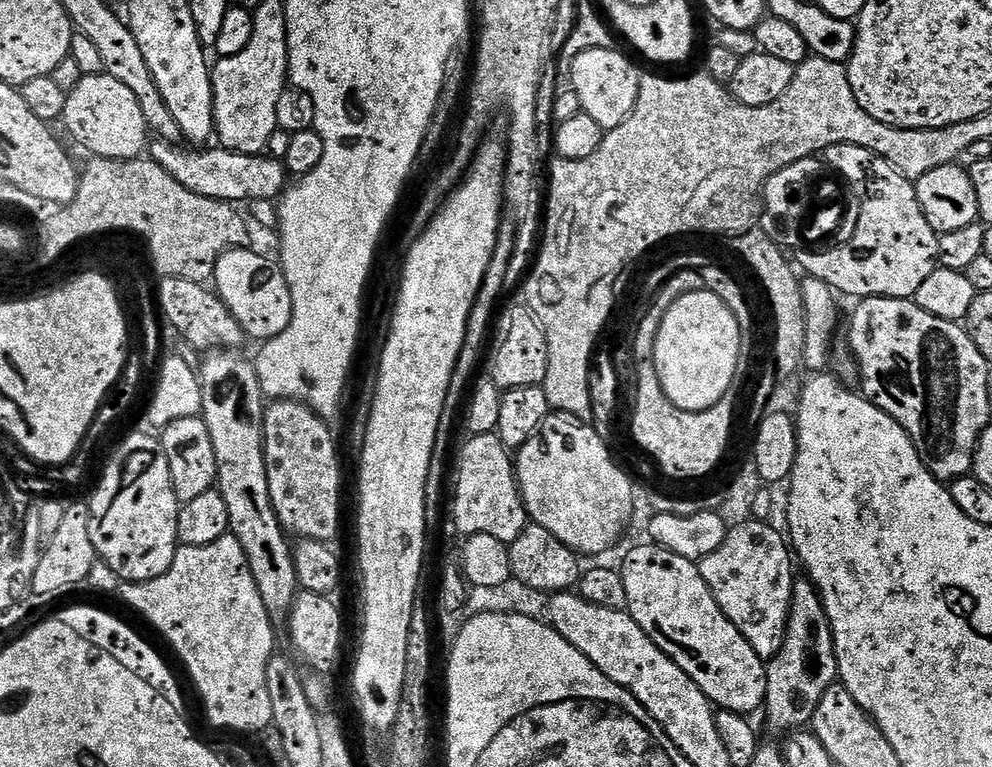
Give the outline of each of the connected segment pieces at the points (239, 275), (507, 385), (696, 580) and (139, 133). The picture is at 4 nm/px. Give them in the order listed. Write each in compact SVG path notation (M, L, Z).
M251 247L229 248L218 258L214 291L228 308L228 316L244 329L245 337L253 336L257 342L263 342L274 339L290 326L292 303L284 269L279 263L271 264L262 253L252 251Z
M520 304L506 309L505 312L503 309L494 324L494 339L490 344L490 356L492 352L490 378L499 386L501 393L518 390L518 386L541 386L546 378L548 365L546 334L531 308Z
M644 542L644 545L636 546L627 552L622 566L620 565L620 573L626 587L626 610L628 614L638 622L642 630L646 630L648 637L650 637L650 639L699 686L702 690L702 694L706 694L706 698L711 700L717 709L725 712L739 712L741 714L753 714L752 712L759 713L761 709L763 709L764 699L766 698L766 674L768 673L765 661L760 660L758 654L754 654L754 646L750 646L750 642L746 642L746 638L742 638L738 626L734 626L734 622L730 622L730 618L726 618L726 614L722 614L718 602L714 602L714 594L710 594L710 586L706 586L706 582L702 578L699 567L697 567L693 561L682 558L678 554L674 554L665 548L659 548L657 544Z
M101 74L99 76L80 76L77 79L76 89L73 87L68 94L66 110L62 117L62 124L68 127L68 132L85 148L92 152L93 157L101 160L138 160L145 155L149 147L150 129L146 118L142 114L142 106L138 106L138 98L118 78Z

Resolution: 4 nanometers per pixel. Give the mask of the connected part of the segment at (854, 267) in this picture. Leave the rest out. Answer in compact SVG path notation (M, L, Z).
M839 144L830 146L824 153L823 159L831 168L841 172L848 179L848 184L860 201L860 217L854 234L845 244L839 245L825 252L804 250L799 253L799 267L809 276L813 276L826 286L832 288L834 293L844 296L885 296L895 300L907 300L915 297L918 286L930 278L930 274L938 266L940 237L926 222L926 214L922 214L922 206L916 200L916 185L902 175L886 158L866 150L862 146Z

